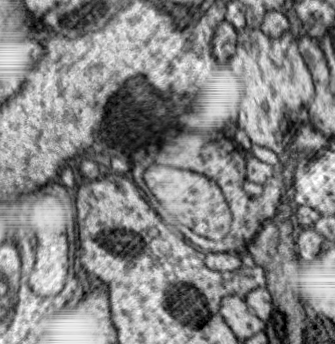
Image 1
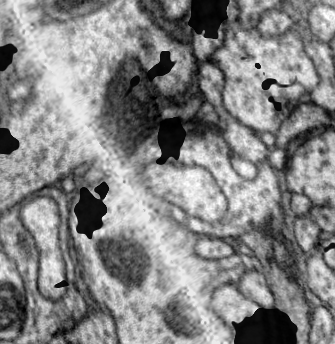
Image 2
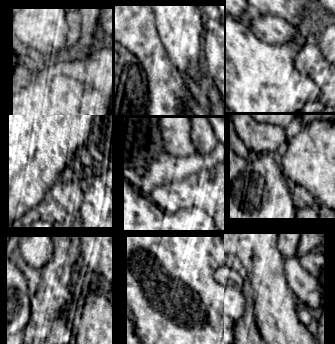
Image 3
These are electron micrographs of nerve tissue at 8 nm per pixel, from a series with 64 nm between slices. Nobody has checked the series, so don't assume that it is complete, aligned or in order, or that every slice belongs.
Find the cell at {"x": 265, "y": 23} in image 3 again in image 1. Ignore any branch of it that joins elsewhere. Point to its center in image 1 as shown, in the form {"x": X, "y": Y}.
{"x": 275, "y": 23}

